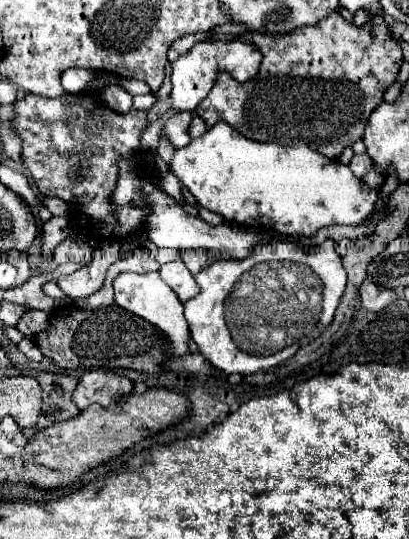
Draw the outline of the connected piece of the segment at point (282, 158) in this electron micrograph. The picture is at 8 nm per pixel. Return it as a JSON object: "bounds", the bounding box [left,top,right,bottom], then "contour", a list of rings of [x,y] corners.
{"bounds":[171,121,381,237],"contour":[[[225,121],[207,129],[187,147],[177,149],[171,161],[171,171],[195,197],[197,205],[225,217],[227,223],[257,227],[261,231],[277,231],[281,235],[313,237],[321,227],[329,225],[359,225],[375,209],[381,189],[371,189],[363,179],[357,179],[339,159],[329,159],[309,147],[283,147],[275,143],[257,143],[237,133]]]}

